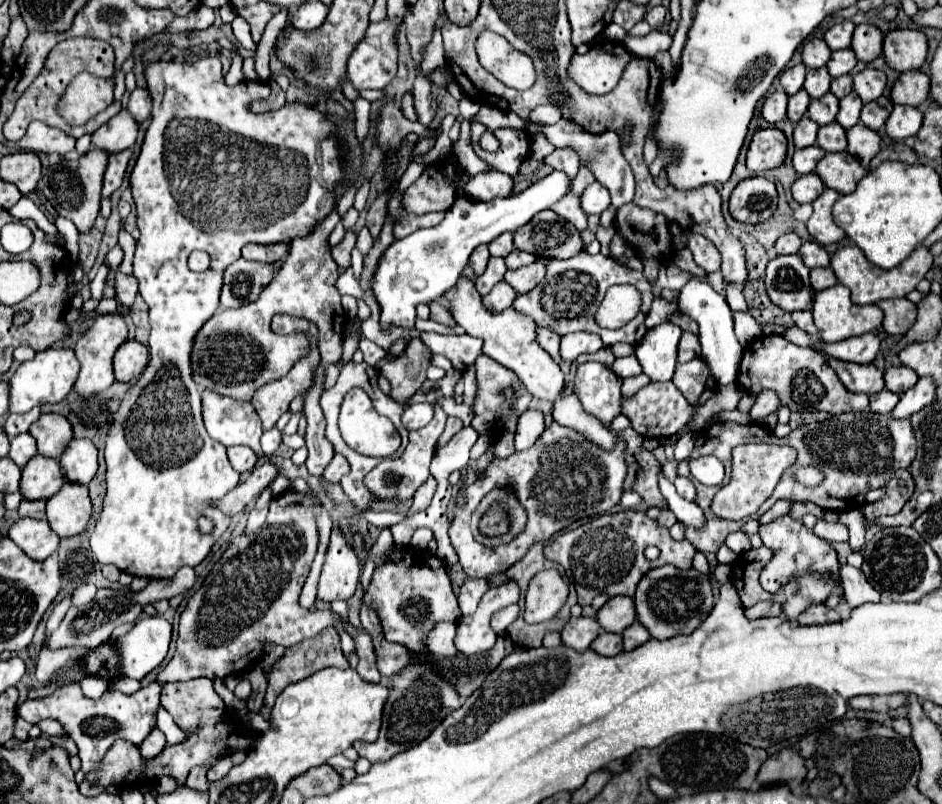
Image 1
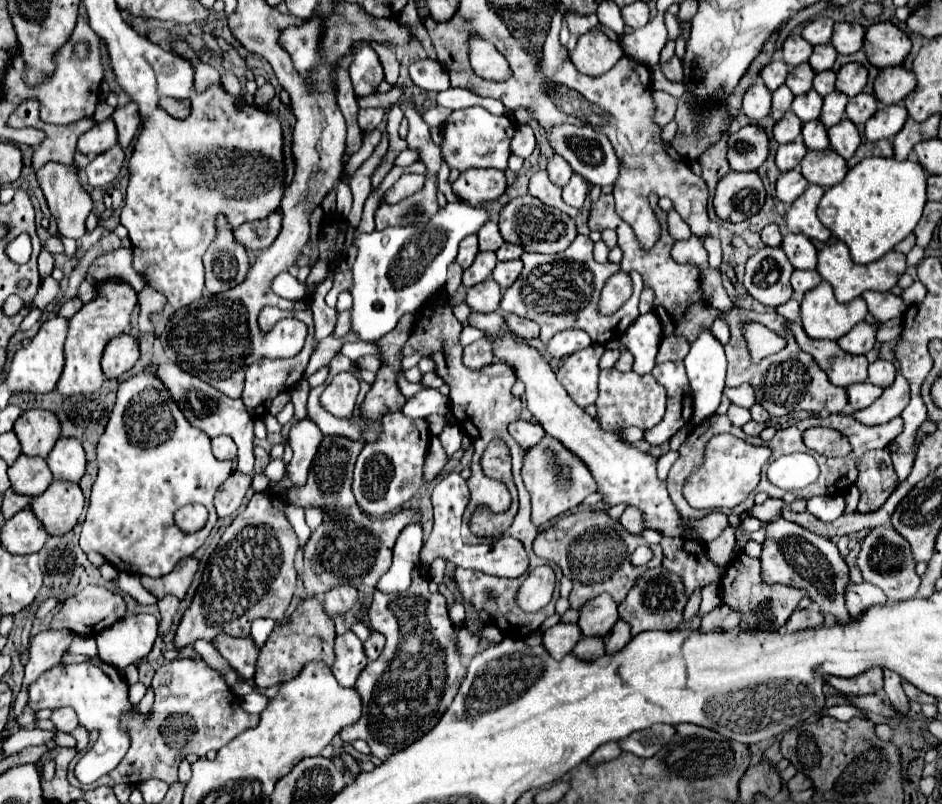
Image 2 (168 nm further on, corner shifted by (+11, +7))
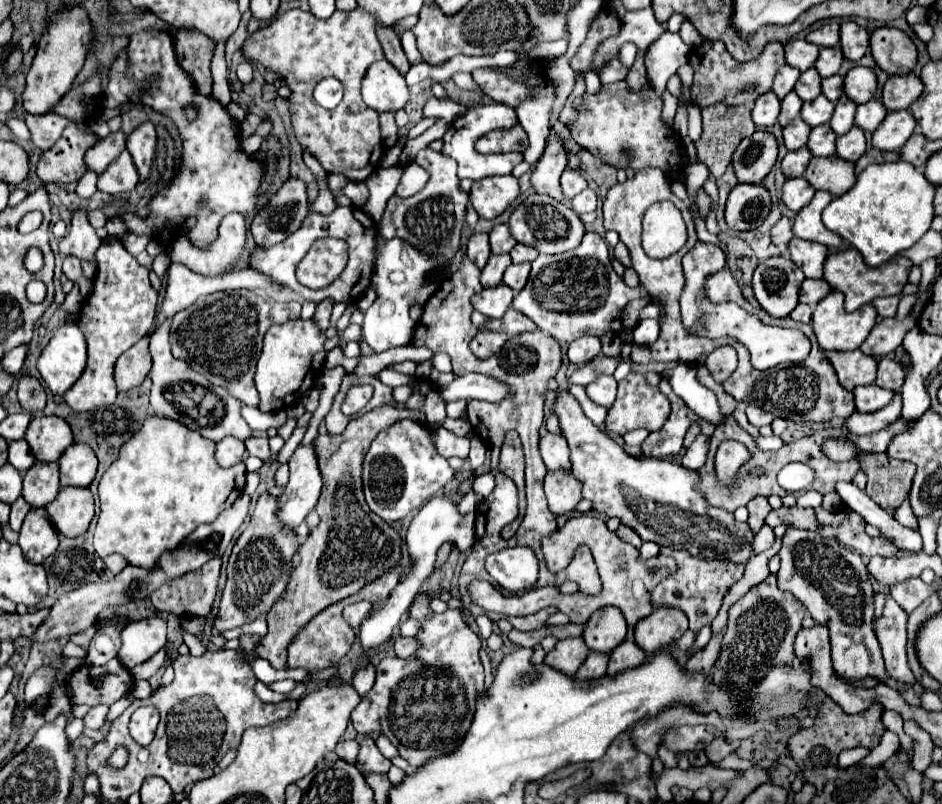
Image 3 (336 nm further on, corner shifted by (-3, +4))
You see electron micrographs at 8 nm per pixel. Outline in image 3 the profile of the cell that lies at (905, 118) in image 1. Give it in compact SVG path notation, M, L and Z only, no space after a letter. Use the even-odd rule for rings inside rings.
M892 111L872 135L872 145L880 151L900 151L916 129L916 119L910 111Z

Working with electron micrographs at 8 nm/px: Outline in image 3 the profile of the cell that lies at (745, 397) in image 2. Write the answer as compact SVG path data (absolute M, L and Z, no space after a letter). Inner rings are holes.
M746 405L746 415L748 415L748 421L756 427L762 427L762 425L770 425L774 415L770 411L764 411L764 409L758 409L756 405Z

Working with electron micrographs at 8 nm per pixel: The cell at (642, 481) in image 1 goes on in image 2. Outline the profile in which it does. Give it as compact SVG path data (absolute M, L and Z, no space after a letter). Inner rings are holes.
M472 312L470 324L490 332L492 338L500 340L498 346L494 344L494 356L514 366L516 376L526 384L526 400L530 414L540 422L540 426L548 436L562 442L576 458L580 458L588 466L598 486L596 492L604 496L602 500L608 506L616 504L634 506L642 512L642 522L646 528L658 530L662 536L672 536L672 538L700 538L706 544L718 538L718 534L728 526L728 518L722 512L708 512L704 518L692 518L690 522L684 524L680 512L676 510L674 502L668 496L666 482L662 482L656 476L656 458L648 452L640 452L638 448L626 444L618 436L618 432L602 432L598 422L572 402L564 386L556 380L556 374L552 372L544 356L538 350L526 344L518 344L512 338L512 332L504 326L500 312L490 312L490 314Z

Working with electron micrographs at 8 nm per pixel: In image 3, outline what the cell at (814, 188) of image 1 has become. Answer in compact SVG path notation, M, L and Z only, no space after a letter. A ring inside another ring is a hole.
M796 177L796 179L788 179L784 183L782 189L782 201L786 203L788 209L792 211L800 211L804 205L810 203L810 199L814 197L814 189L812 185L804 179L804 177Z

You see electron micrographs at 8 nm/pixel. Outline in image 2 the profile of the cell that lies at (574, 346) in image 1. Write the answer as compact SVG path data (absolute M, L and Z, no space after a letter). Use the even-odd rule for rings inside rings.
M564 330L558 332L550 342L548 342L548 352L552 358L568 358L570 354L588 348L592 344L590 336L584 330Z

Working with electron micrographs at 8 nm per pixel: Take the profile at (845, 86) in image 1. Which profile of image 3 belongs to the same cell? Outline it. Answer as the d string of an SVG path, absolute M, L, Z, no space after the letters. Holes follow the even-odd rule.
M840 75L822 79L822 93L824 93L832 103L836 103L836 101L840 99L840 95L842 95L842 81L844 81L844 79L842 79Z

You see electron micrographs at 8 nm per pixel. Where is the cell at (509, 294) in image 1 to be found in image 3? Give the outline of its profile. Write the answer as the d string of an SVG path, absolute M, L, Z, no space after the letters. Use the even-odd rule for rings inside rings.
M504 283L482 289L472 297L472 305L490 319L502 319L502 315L512 305L512 289L508 289Z

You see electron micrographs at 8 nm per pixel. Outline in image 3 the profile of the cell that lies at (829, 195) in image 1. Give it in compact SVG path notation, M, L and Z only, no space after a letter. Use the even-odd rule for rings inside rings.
M816 191L814 199L802 207L796 215L796 221L792 225L792 231L796 237L800 239L806 239L806 241L816 241L816 243L822 243L826 247L840 247L842 245L842 237L832 233L830 229L824 227L822 219L820 219L820 213L822 209L832 201L832 193L828 191Z

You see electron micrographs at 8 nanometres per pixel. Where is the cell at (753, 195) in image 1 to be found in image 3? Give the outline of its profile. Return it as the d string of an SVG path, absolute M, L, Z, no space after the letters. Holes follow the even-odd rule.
M738 183L726 203L726 223L736 231L756 229L770 213L772 201L764 185Z

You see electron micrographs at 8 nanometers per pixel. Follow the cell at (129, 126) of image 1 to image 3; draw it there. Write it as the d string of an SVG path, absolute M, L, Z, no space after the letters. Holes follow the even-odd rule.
M114 131L108 137L100 139L86 151L86 165L88 169L96 171L98 175L126 149L126 137L122 131Z

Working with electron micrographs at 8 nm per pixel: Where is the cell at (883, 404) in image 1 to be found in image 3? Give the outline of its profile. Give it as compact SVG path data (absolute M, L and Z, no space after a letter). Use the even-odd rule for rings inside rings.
M866 385L866 387L858 387L852 391L854 399L856 399L856 411L860 413L874 413L882 407L886 407L892 401L892 391L888 389L880 389L878 385Z

